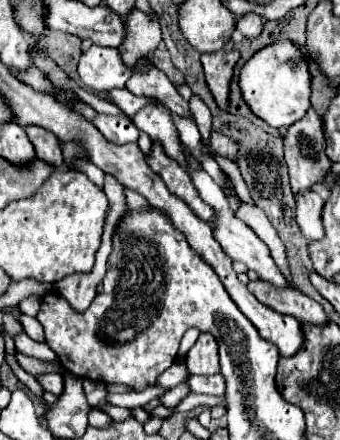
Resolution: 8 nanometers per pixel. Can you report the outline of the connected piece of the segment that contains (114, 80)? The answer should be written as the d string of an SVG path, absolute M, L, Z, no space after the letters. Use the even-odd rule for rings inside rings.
M96 44L86 50L78 62L78 76L82 84L92 88L94 92L124 88L126 80L132 76L134 70L136 66L132 70L124 68L116 48L102 48Z

